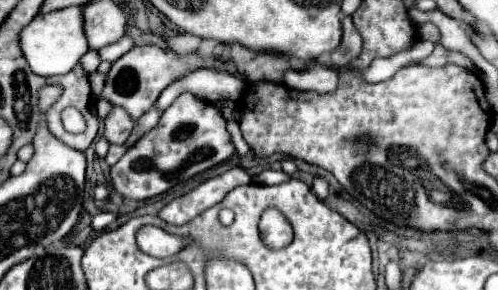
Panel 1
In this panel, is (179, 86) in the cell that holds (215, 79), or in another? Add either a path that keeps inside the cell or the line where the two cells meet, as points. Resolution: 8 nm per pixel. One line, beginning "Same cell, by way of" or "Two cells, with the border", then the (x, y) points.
Same cell, by way of (197, 83)

